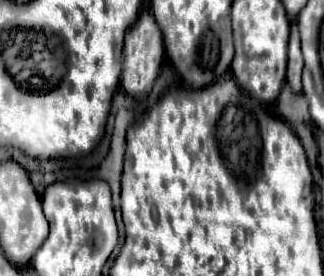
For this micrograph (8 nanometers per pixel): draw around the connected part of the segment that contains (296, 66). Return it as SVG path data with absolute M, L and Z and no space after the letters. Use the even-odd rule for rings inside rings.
M291 21L287 83L293 87L293 91L301 89L301 71L303 71L303 55L301 55L301 47L299 47L299 29L297 29L297 21Z

